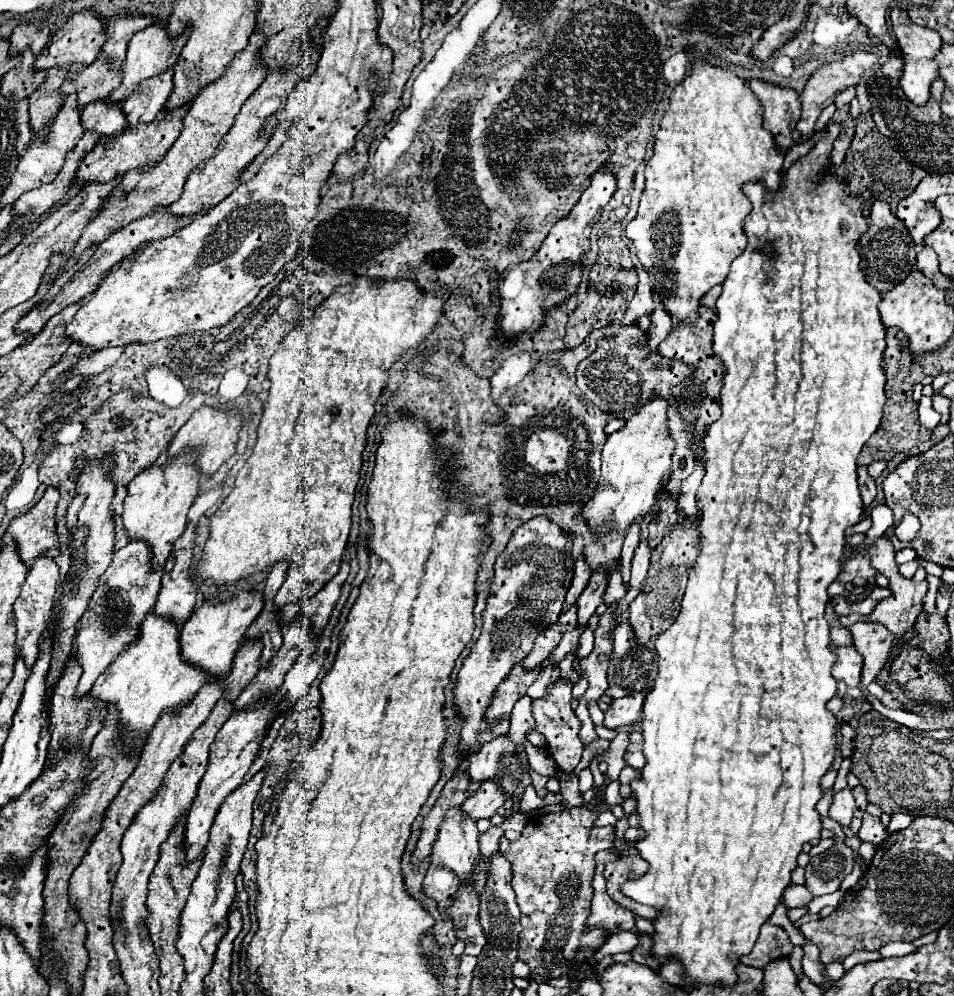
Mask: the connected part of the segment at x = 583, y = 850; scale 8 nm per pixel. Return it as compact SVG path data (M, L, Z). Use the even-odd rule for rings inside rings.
M586 807L534 815L516 841L506 837L500 839L498 853L512 865L512 889L522 913L518 957L532 965L532 973L538 973L544 979L562 977L562 973L570 971L578 961L590 959L606 941L606 929L588 929L586 921L594 895L594 855L596 851L610 849L610 845L614 845L614 829L596 827L594 811Z

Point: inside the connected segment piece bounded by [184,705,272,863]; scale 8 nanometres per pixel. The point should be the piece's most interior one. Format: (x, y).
(235, 747)

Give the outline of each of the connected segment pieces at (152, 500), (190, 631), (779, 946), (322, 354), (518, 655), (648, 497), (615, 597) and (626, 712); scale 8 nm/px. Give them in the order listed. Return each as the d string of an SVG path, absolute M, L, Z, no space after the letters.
M170 461L160 467L144 469L142 475L134 477L128 485L128 497L124 501L122 523L132 541L144 541L152 551L152 567L162 569L174 541L186 529L186 515L198 495L198 471L188 461Z
M240 593L236 599L226 603L204 601L200 609L192 613L192 617L182 625L180 631L180 649L182 659L208 675L208 681L220 681L230 673L232 659L244 641L244 633L250 623L262 611L262 597L252 593Z
M764 923L754 949L748 955L742 955L740 961L746 965L764 969L770 961L788 957L792 953L792 949L794 949L794 945L790 943L790 937L786 935L786 931L782 927Z
M406 277L406 279L398 279L394 283L386 283L386 285L374 285L374 283L366 283L366 279L358 279L354 281L354 285L346 285L346 287L338 287L318 309L316 315L312 319L304 319L300 321L300 325L296 325L278 345L276 353L270 357L270 367L268 367L268 381L270 381L270 389L268 389L268 399L264 403L264 411L262 411L262 419L258 425L258 441L252 449L250 459L244 463L244 467L238 471L236 477L236 485L232 489L232 493L222 501L222 505L210 515L210 537L204 545L202 551L202 559L196 567L196 581L210 581L214 585L234 585L240 579L248 579L260 571L270 569L272 565L276 565L278 561L288 561L288 575L284 585L278 591L278 601L276 601L276 611L282 611L284 605L288 603L296 603L300 599L309 599L314 596L340 569L342 563L342 555L346 549L346 541L348 541L348 533L350 533L350 509L354 503L354 493L356 493L356 485L360 479L360 467L362 467L362 451L366 447L366 429L376 413L376 403L386 387L386 381L390 379L390 369L396 361L400 361L400 357L408 351L418 347L430 333L434 333L434 327L438 323L438 317L442 315L442 301L434 295L428 295L424 291L420 291L414 285L414 277Z
M534 517L516 529L510 545L496 559L496 577L490 587L488 605L482 613L482 633L472 645L470 655L464 659L454 687L454 703L458 707L456 721L460 725L458 755L468 761L478 751L478 735L486 727L484 713L490 707L494 691L508 677L512 667L526 659L538 635L542 635L554 621L564 605L574 567L570 559L570 541L564 531L548 517Z
M654 399L626 419L626 425L620 431L608 435L602 449L598 489L582 509L582 517L594 533L602 525L608 527L608 531L628 531L638 519L652 515L658 497L664 493L672 475L674 441L666 431L666 407L668 403L664 399Z
M614 567L612 573L610 573L610 579L608 579L606 593L604 593L604 603L606 603L606 605L618 603L624 595L626 595L626 585L622 583L622 577L620 577L618 567Z
M652 685L648 686L641 692L632 693L630 697L614 699L614 701L612 701L612 705L610 705L610 707L608 707L608 711L606 711L604 725L606 725L606 727L610 727L610 729L616 729L638 721L642 714L645 696L651 688Z

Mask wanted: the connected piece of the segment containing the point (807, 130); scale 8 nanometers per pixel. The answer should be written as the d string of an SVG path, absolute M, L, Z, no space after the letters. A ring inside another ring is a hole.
M856 51L856 53L852 53L852 55L844 57L844 59L838 59L838 61L834 61L834 63L828 63L828 65L824 65L824 67L820 67L820 69L810 77L810 81L806 83L804 93L800 95L800 99L802 99L802 119L800 119L798 125L796 125L798 131L800 131L804 137L810 137L810 135L814 133L814 125L816 125L816 121L818 121L822 109L828 107L830 103L834 103L836 97L838 97L844 89L856 87L856 85L860 83L860 79L864 77L864 73L866 73L868 69L872 69L876 63L878 63L878 57L876 57L876 55L872 55L872 53L868 53L868 51Z

